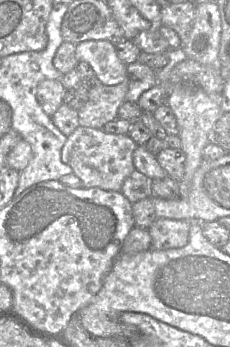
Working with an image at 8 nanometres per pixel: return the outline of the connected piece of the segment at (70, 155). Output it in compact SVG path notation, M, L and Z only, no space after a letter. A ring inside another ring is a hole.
M79 126L67 137L61 151L61 160L73 169L83 187L121 191L124 181L135 170L133 152L137 146L128 134L111 134L101 128Z

